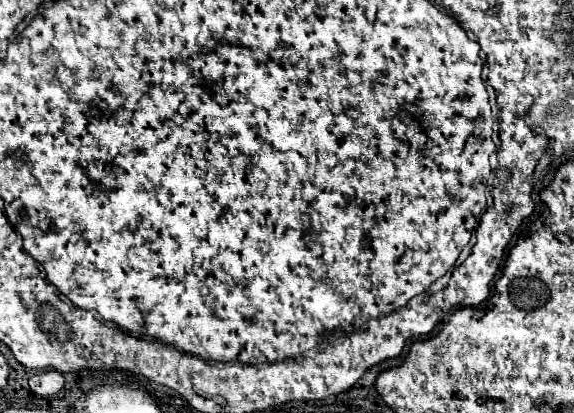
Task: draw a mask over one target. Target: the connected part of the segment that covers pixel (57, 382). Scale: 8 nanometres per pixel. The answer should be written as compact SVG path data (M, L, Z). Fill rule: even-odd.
M41 371L39 377L31 377L29 387L31 387L31 391L35 391L41 397L51 397L63 389L63 383L65 383L65 379L59 371Z

